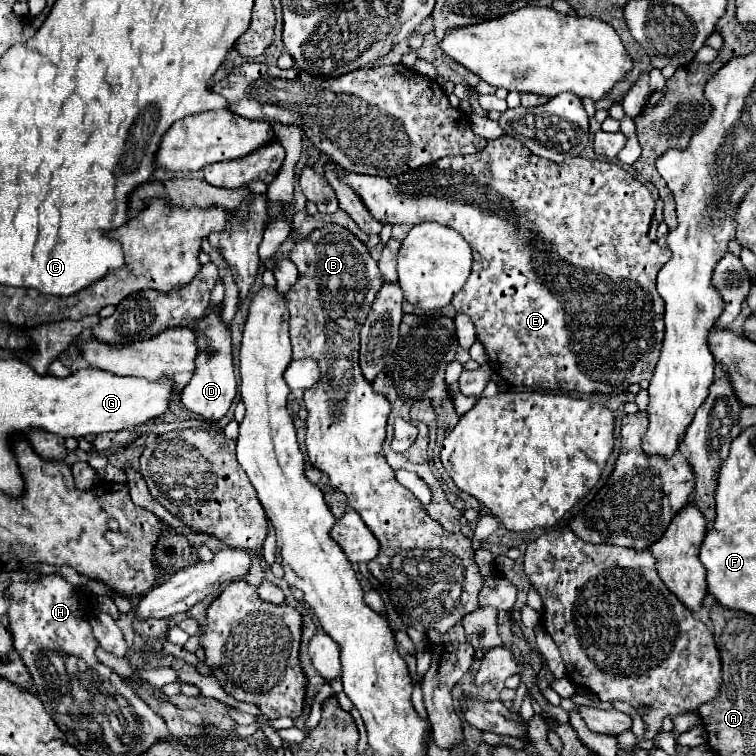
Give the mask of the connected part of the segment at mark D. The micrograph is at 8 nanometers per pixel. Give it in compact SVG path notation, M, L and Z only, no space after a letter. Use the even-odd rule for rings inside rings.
M220 307L208 315L198 319L192 329L198 335L198 347L200 355L196 357L196 371L192 381L186 385L184 393L180 395L186 409L194 411L196 415L204 417L206 421L220 421L236 395L236 379L234 379L234 367L232 367L232 343L230 343L230 329L220 321Z

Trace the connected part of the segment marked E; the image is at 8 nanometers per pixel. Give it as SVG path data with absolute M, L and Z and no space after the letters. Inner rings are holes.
M502 135L496 141L488 141L488 145L474 155L452 155L442 157L440 161L432 165L424 165L416 171L404 173L400 177L368 177L368 175L356 175L356 173L342 173L342 183L352 187L356 195L360 195L364 207L372 213L372 217L380 223L390 225L418 225L426 221L436 221L442 225L448 225L456 229L472 247L472 273L466 281L466 285L460 289L460 293L454 297L452 305L458 313L464 313L472 319L476 327L478 341L486 347L488 365L496 375L500 375L510 387L540 387L540 389L564 389L564 391L576 391L584 395L608 395L608 393L624 393L630 385L648 381L654 373L654 367L658 363L660 355L660 343L664 339L664 301L660 299L656 291L656 275L662 267L662 261L668 261L672 253L666 247L660 247L658 243L652 243L648 239L648 227L650 219L654 215L654 197L642 185L636 177L632 177L626 169L620 165L612 165L600 159L582 159L574 157L564 163L554 163L548 159L540 159L528 151L518 139L510 135ZM538 253L544 253L544 271L540 271Z

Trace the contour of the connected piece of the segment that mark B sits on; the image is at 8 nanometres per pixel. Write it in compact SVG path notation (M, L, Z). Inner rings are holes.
M328 223L310 237L298 241L290 255L292 263L298 267L298 281L284 295L290 313L290 339L296 357L310 357L320 365L320 381L316 387L306 389L304 403L308 409L306 419L306 451L310 463L328 475L330 487L346 495L348 507L356 509L364 519L368 529L380 543L376 559L368 563L370 573L388 591L388 597L398 611L406 627L414 627L426 635L426 631L450 631L464 615L476 611L478 593L482 589L482 575L474 561L474 551L470 549L470 539L464 533L450 533L442 529L438 521L426 515L420 501L396 481L392 467L388 465L382 443L386 439L386 419L390 415L390 403L384 395L374 393L372 385L364 379L358 365L360 347L360 327L374 303L376 293L382 287L378 263L370 257L366 245L348 229Z

